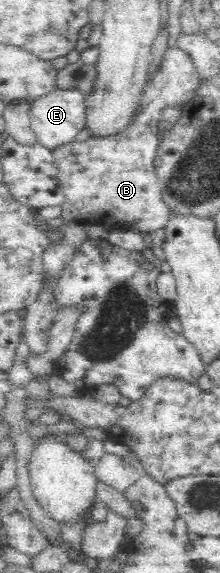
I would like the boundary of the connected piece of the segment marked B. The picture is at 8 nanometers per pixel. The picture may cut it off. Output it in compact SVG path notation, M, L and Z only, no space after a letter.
M168 47L157 69L149 70L134 116L123 128L112 134L92 134L91 131L87 140L74 139L52 149L63 193L57 222L100 224L105 229L111 228L107 222L115 222L116 230L131 230L145 237L163 228L172 212L164 202L155 175L154 160L160 134L157 123L162 120L162 111L166 107L177 107L190 100L200 82L201 77L190 57L175 47Z

